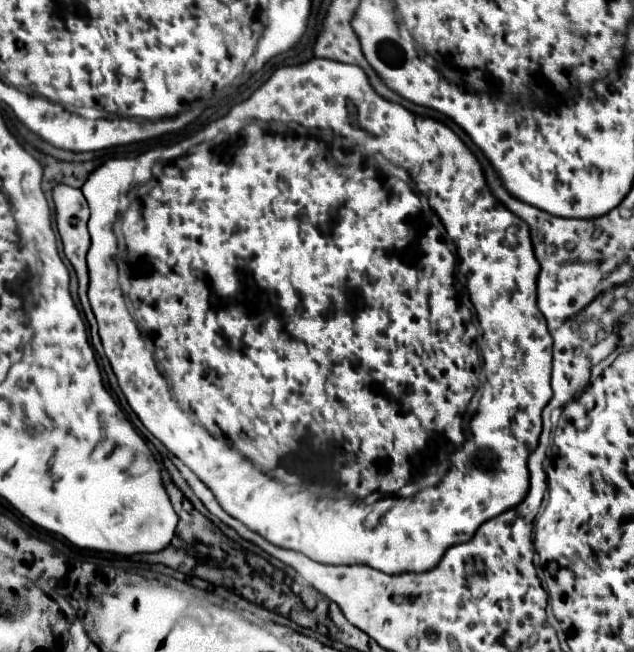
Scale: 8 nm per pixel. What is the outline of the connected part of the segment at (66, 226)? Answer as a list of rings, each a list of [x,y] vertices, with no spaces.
[[[57,185],[53,189],[53,199],[57,207],[57,229],[63,239],[65,255],[77,271],[79,281],[89,281],[85,255],[89,251],[89,205],[81,189],[69,185]]]

